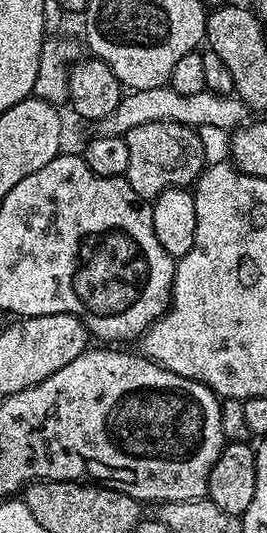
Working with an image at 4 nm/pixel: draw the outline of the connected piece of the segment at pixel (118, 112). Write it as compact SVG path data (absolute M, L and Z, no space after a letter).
M168 84L148 90L124 93L123 99L117 104L115 111L103 118L101 130L105 134L125 136L133 128L146 122L176 122L192 128L208 126L231 132L244 125L248 118L249 107L235 94L215 94L211 90L205 89L197 92L194 96L181 96L181 92L177 92Z

